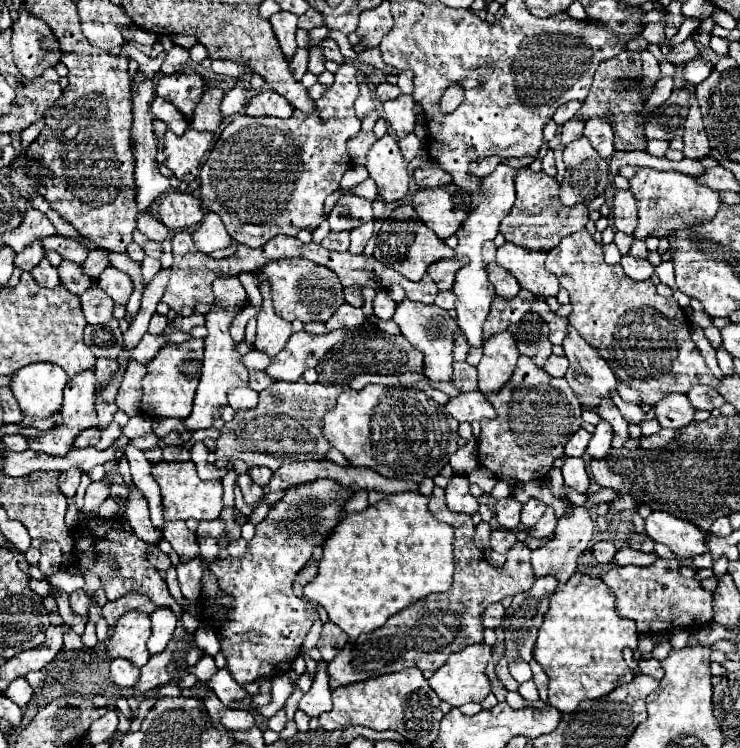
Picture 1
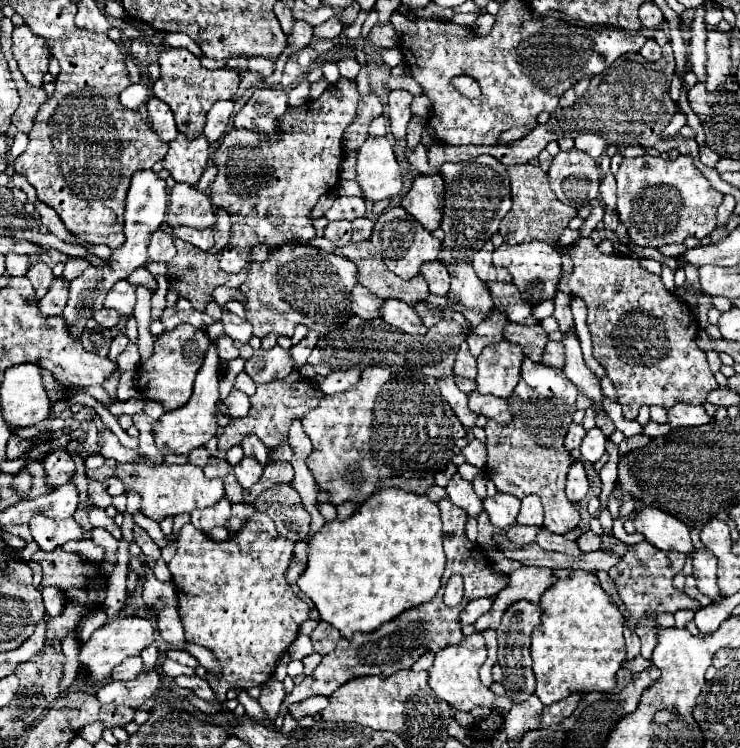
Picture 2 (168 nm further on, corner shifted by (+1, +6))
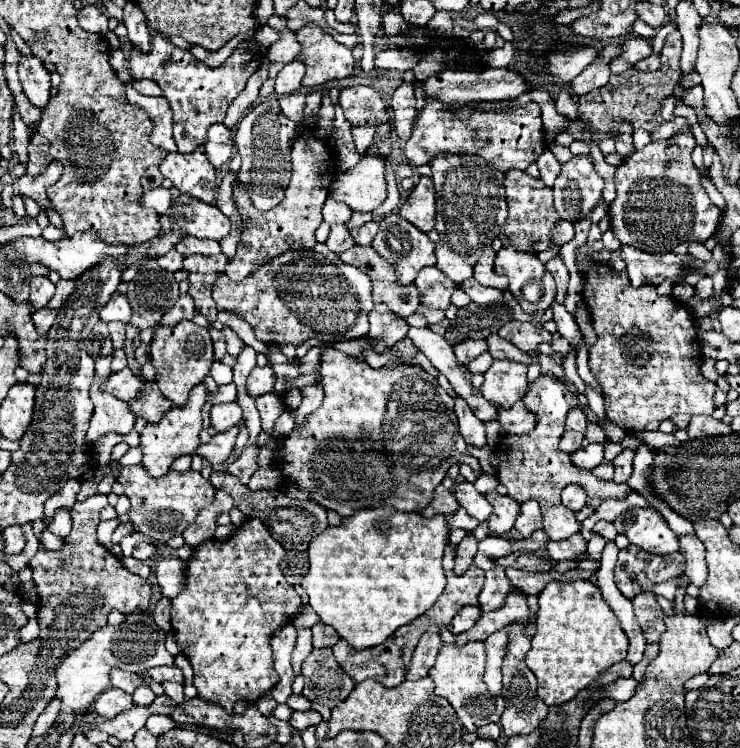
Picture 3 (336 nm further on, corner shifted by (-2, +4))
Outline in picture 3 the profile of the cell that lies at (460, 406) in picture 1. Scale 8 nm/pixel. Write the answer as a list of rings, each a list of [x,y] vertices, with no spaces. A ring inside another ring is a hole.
[[[518,401],[512,409],[500,409],[500,425],[510,435],[530,433],[536,427],[536,421],[536,415],[524,405],[524,401]]]

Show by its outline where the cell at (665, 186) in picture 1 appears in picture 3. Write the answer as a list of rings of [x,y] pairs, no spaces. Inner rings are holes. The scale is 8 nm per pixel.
[[[678,131],[666,141],[652,141],[644,149],[634,151],[630,157],[622,161],[616,169],[616,199],[610,203],[610,221],[612,221],[612,231],[620,239],[622,245],[636,247],[644,253],[678,253],[686,255],[690,243],[706,243],[714,233],[720,223],[720,209],[710,201],[708,193],[704,191],[700,183],[700,173],[694,167],[690,155],[694,149],[694,135],[692,131]],[[670,145],[680,147],[678,157],[668,157],[666,149]]]

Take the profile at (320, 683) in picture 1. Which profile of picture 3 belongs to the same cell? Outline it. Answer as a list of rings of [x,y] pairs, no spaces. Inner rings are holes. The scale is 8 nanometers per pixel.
[[[294,711],[290,717],[290,725],[298,731],[304,731],[310,725],[318,725],[322,721],[318,711]]]

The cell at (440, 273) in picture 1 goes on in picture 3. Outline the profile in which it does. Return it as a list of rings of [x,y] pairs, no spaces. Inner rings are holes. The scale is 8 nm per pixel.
[[[424,267],[414,285],[420,293],[420,303],[428,309],[448,309],[452,291],[456,289],[456,283],[436,267]]]

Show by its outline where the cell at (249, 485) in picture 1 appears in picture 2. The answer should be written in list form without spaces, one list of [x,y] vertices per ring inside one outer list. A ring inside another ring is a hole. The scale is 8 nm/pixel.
[[[245,457],[245,459],[243,459],[241,463],[237,463],[233,469],[235,469],[237,481],[239,481],[239,485],[241,485],[243,489],[253,487],[253,485],[259,481],[261,473],[263,473],[263,467],[261,467],[253,457]]]

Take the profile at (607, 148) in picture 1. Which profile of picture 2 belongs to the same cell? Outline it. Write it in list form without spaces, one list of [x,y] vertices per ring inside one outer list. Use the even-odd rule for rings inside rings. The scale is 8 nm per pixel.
[[[581,133],[575,137],[575,147],[589,153],[593,159],[599,159],[605,149],[607,149],[607,143],[599,137],[599,135],[593,135],[593,133]]]

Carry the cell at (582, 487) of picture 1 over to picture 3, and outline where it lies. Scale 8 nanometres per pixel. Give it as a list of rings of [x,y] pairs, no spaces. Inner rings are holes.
[[[568,485],[562,491],[562,503],[572,509],[572,511],[580,511],[586,505],[586,495],[584,489],[580,485]]]

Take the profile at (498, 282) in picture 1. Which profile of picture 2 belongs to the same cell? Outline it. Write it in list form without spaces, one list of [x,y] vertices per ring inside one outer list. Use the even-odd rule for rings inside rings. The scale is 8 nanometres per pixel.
[[[487,241],[483,245],[481,251],[475,253],[473,257],[473,269],[477,273],[477,277],[485,283],[491,283],[491,281],[499,281],[499,283],[511,283],[511,277],[509,277],[509,271],[503,269],[503,267],[495,267],[491,263],[491,253],[493,253],[493,245]]]

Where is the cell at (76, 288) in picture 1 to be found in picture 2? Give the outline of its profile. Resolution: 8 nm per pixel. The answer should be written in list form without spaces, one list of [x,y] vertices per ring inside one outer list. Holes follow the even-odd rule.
[[[55,277],[47,295],[43,299],[39,299],[39,309],[45,315],[61,315],[65,303],[69,297],[69,281],[63,277]]]

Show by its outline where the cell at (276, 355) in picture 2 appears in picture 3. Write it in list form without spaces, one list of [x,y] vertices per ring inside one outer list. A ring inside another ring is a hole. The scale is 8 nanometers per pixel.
[[[266,365],[266,367],[256,367],[256,369],[250,373],[248,381],[246,381],[248,395],[250,395],[250,397],[260,397],[260,395],[264,395],[264,393],[270,393],[272,387],[274,387],[274,381],[276,381],[276,379],[274,379],[274,371],[272,371],[270,365]]]

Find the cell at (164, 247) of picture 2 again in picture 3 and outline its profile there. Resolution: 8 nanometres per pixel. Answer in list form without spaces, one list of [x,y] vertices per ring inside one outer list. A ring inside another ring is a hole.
[[[172,249],[172,251],[168,251],[164,257],[160,257],[160,259],[156,259],[156,261],[158,261],[158,265],[160,265],[162,269],[166,269],[166,271],[170,271],[170,273],[176,273],[176,271],[182,269],[184,257],[182,257],[176,249]]]

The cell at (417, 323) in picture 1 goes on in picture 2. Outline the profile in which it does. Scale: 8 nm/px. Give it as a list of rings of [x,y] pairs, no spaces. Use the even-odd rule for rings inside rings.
[[[441,377],[437,379],[437,385],[441,389],[441,397],[451,405],[451,409],[455,411],[455,415],[459,417],[459,421],[463,423],[465,429],[471,429],[475,425],[475,413],[469,411],[467,407],[467,395],[457,387],[453,377]]]

